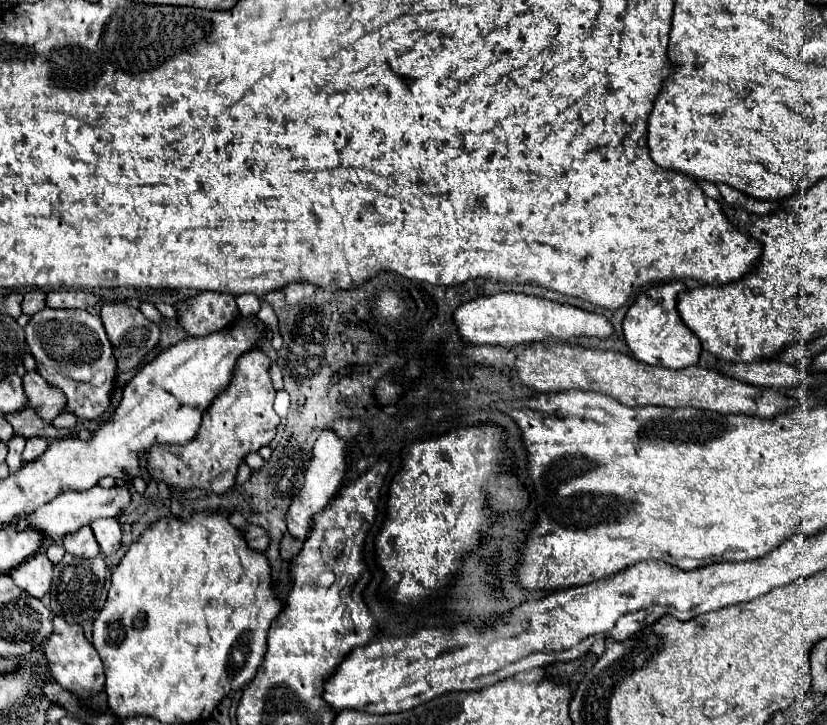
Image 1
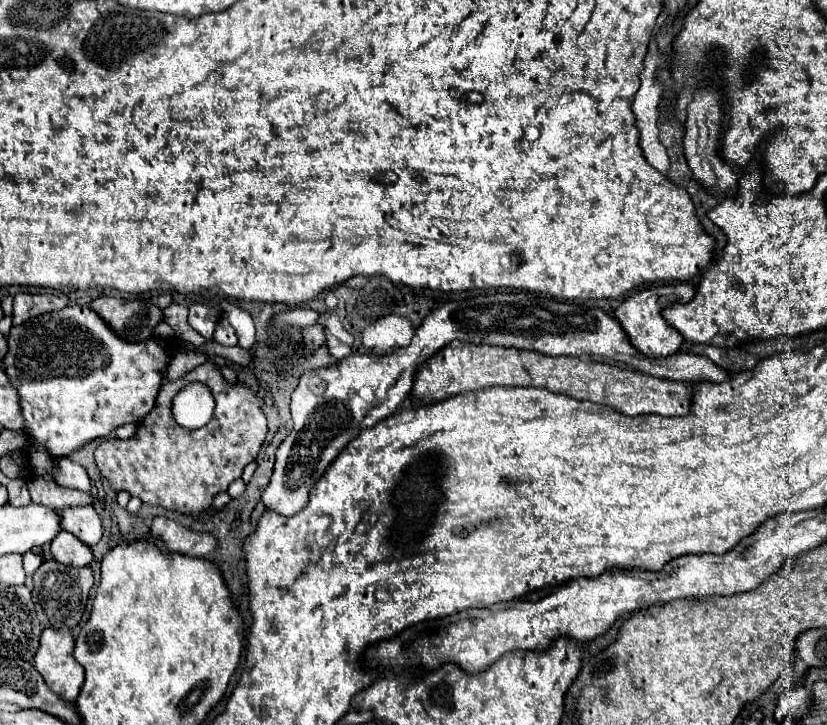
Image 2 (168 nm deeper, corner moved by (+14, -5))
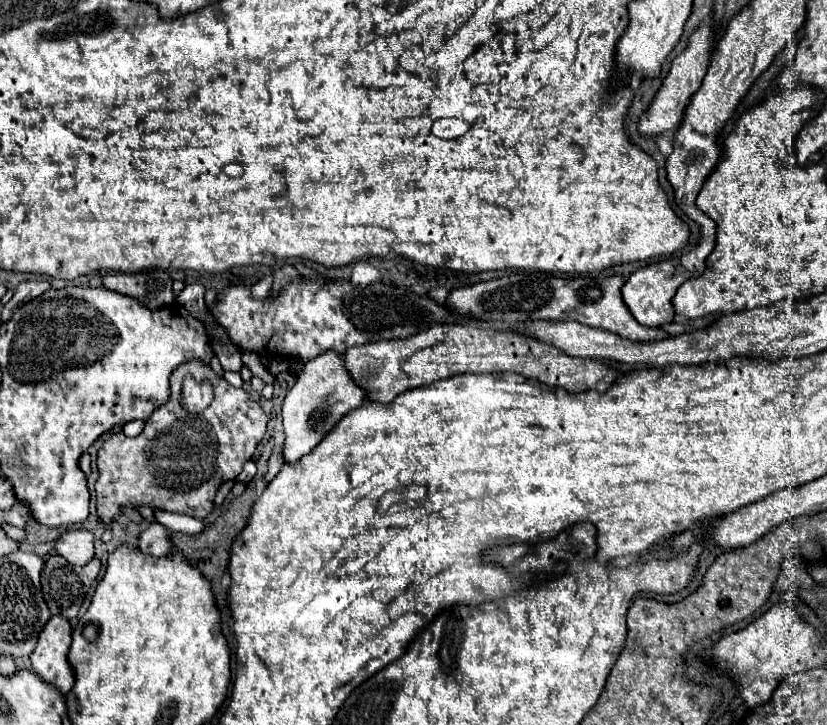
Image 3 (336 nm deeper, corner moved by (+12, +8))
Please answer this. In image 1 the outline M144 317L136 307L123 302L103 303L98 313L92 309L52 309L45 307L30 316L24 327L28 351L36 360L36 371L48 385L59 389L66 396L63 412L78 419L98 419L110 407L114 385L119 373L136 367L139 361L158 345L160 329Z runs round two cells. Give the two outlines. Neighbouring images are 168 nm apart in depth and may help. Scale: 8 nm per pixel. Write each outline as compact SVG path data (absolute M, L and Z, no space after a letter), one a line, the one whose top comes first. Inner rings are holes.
M123 302L103 303L99 317L102 319L102 324L104 324L107 336L114 348L117 367L121 374L136 367L139 361L151 353L159 343L160 329L158 329L158 324L146 319L139 308L129 307Z
M45 307L30 316L24 327L28 351L36 360L36 371L48 385L66 396L63 412L78 419L98 419L110 407L119 375L114 348L98 313L92 309Z

